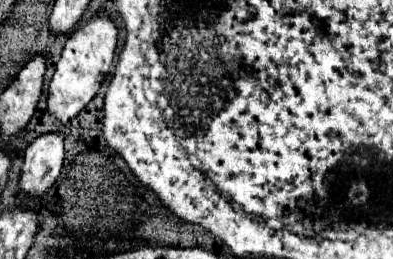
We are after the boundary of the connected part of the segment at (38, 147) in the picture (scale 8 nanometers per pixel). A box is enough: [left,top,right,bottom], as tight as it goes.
[20,131,64,195]

